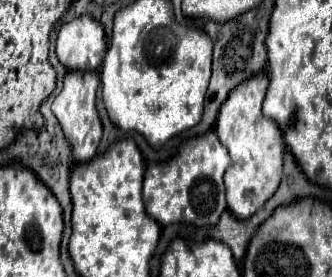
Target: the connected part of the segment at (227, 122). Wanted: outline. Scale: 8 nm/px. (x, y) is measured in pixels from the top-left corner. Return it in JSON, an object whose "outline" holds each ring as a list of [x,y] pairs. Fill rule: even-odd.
{"outline":[[[254,75],[230,91],[216,119],[216,135],[230,153],[230,165],[224,175],[228,211],[238,219],[252,217],[276,191],[282,179],[284,137],[274,121],[262,115],[262,101],[268,89],[266,75]]]}

